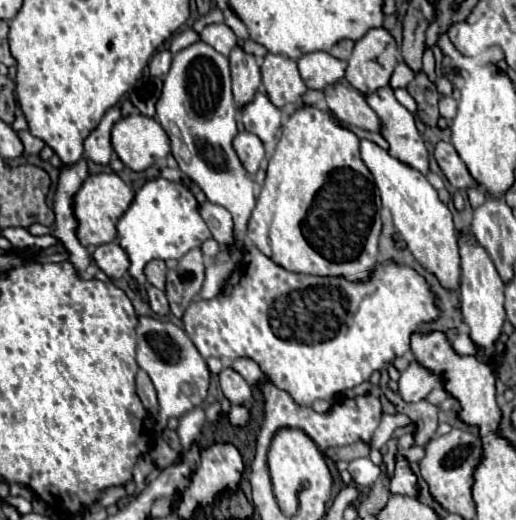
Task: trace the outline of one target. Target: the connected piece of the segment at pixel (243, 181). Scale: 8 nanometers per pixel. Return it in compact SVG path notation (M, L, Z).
M202 40L174 54L162 94L156 102L156 120L172 142L178 168L202 188L210 202L224 206L232 214L236 246L242 247L256 196L254 184L232 148L232 138L238 134L238 128L228 58Z

